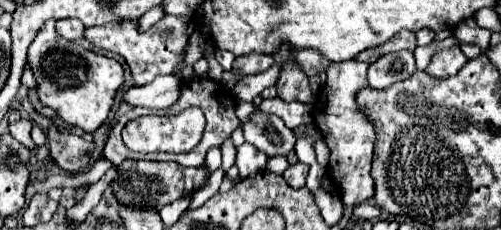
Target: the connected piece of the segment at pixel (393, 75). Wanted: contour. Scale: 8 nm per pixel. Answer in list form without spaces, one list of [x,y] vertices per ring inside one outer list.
[[[403,49],[397,53],[387,53],[369,65],[369,71],[367,71],[369,87],[387,89],[397,81],[411,77],[413,71],[415,71],[415,59],[411,51]]]

